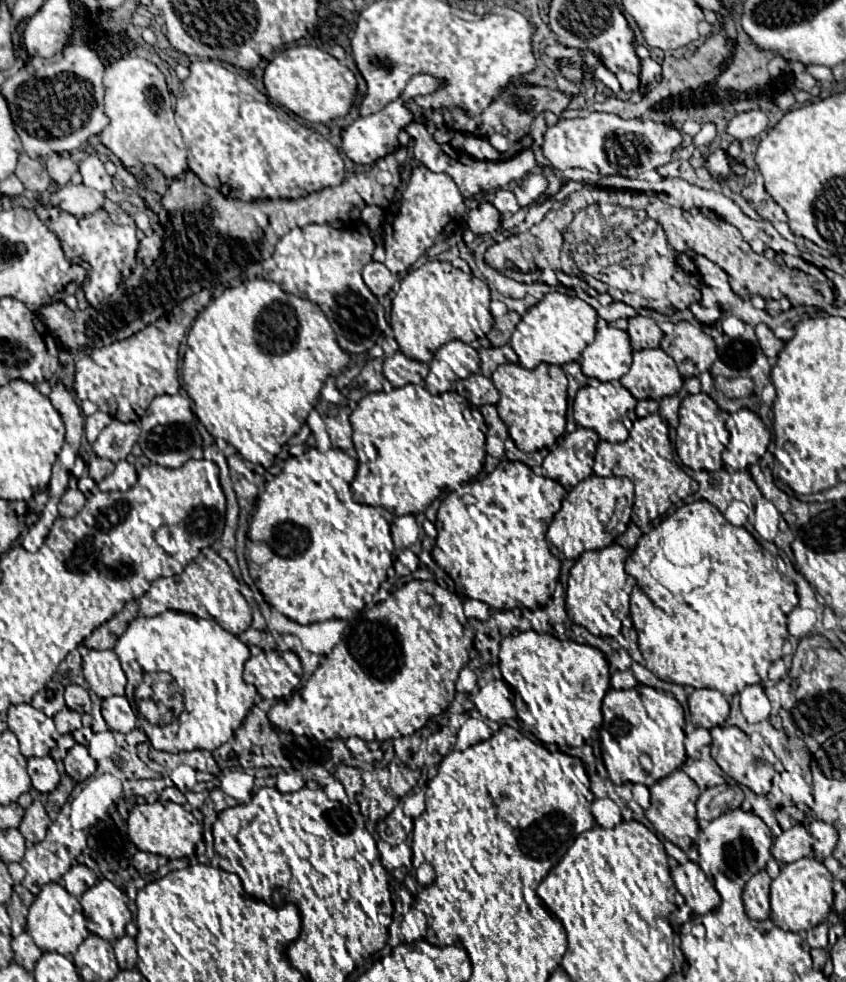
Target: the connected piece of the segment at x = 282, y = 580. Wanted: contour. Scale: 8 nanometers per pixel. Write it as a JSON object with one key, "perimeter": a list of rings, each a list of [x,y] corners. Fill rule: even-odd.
{"perimeter":[[[312,448],[302,456],[289,456],[282,472],[266,484],[264,494],[258,498],[247,536],[252,542],[266,542],[274,556],[262,566],[250,562],[250,576],[266,602],[298,624],[350,618],[374,598],[386,580],[386,570],[392,566],[394,544],[390,525],[394,516],[384,508],[362,506],[352,500],[350,482],[356,476],[356,468],[358,462],[340,449],[320,452]]]}

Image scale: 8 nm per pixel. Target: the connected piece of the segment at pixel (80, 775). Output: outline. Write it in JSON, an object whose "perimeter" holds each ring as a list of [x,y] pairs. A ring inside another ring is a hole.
{"perimeter":[[[74,744],[74,748],[70,748],[68,756],[64,758],[64,768],[74,782],[84,782],[94,774],[96,760],[88,754],[86,746]]]}

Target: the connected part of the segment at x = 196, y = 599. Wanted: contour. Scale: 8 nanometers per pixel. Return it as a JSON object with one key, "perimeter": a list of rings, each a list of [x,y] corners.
{"perimeter":[[[204,548],[196,560],[192,560],[182,574],[170,578],[158,578],[150,590],[140,600],[142,616],[158,616],[166,610],[188,612],[198,618],[214,618],[226,632],[242,634],[252,624],[252,612],[248,602],[238,590],[238,580],[234,578],[228,562],[220,558],[212,548]]]}

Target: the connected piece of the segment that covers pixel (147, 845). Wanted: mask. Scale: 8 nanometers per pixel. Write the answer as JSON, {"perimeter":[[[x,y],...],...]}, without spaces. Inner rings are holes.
{"perimeter":[[[174,802],[138,804],[134,806],[128,818],[128,834],[130,834],[130,840],[142,852],[166,856],[170,860],[192,858],[196,844],[202,840],[202,824],[190,812],[186,812],[180,804],[174,804]]]}

